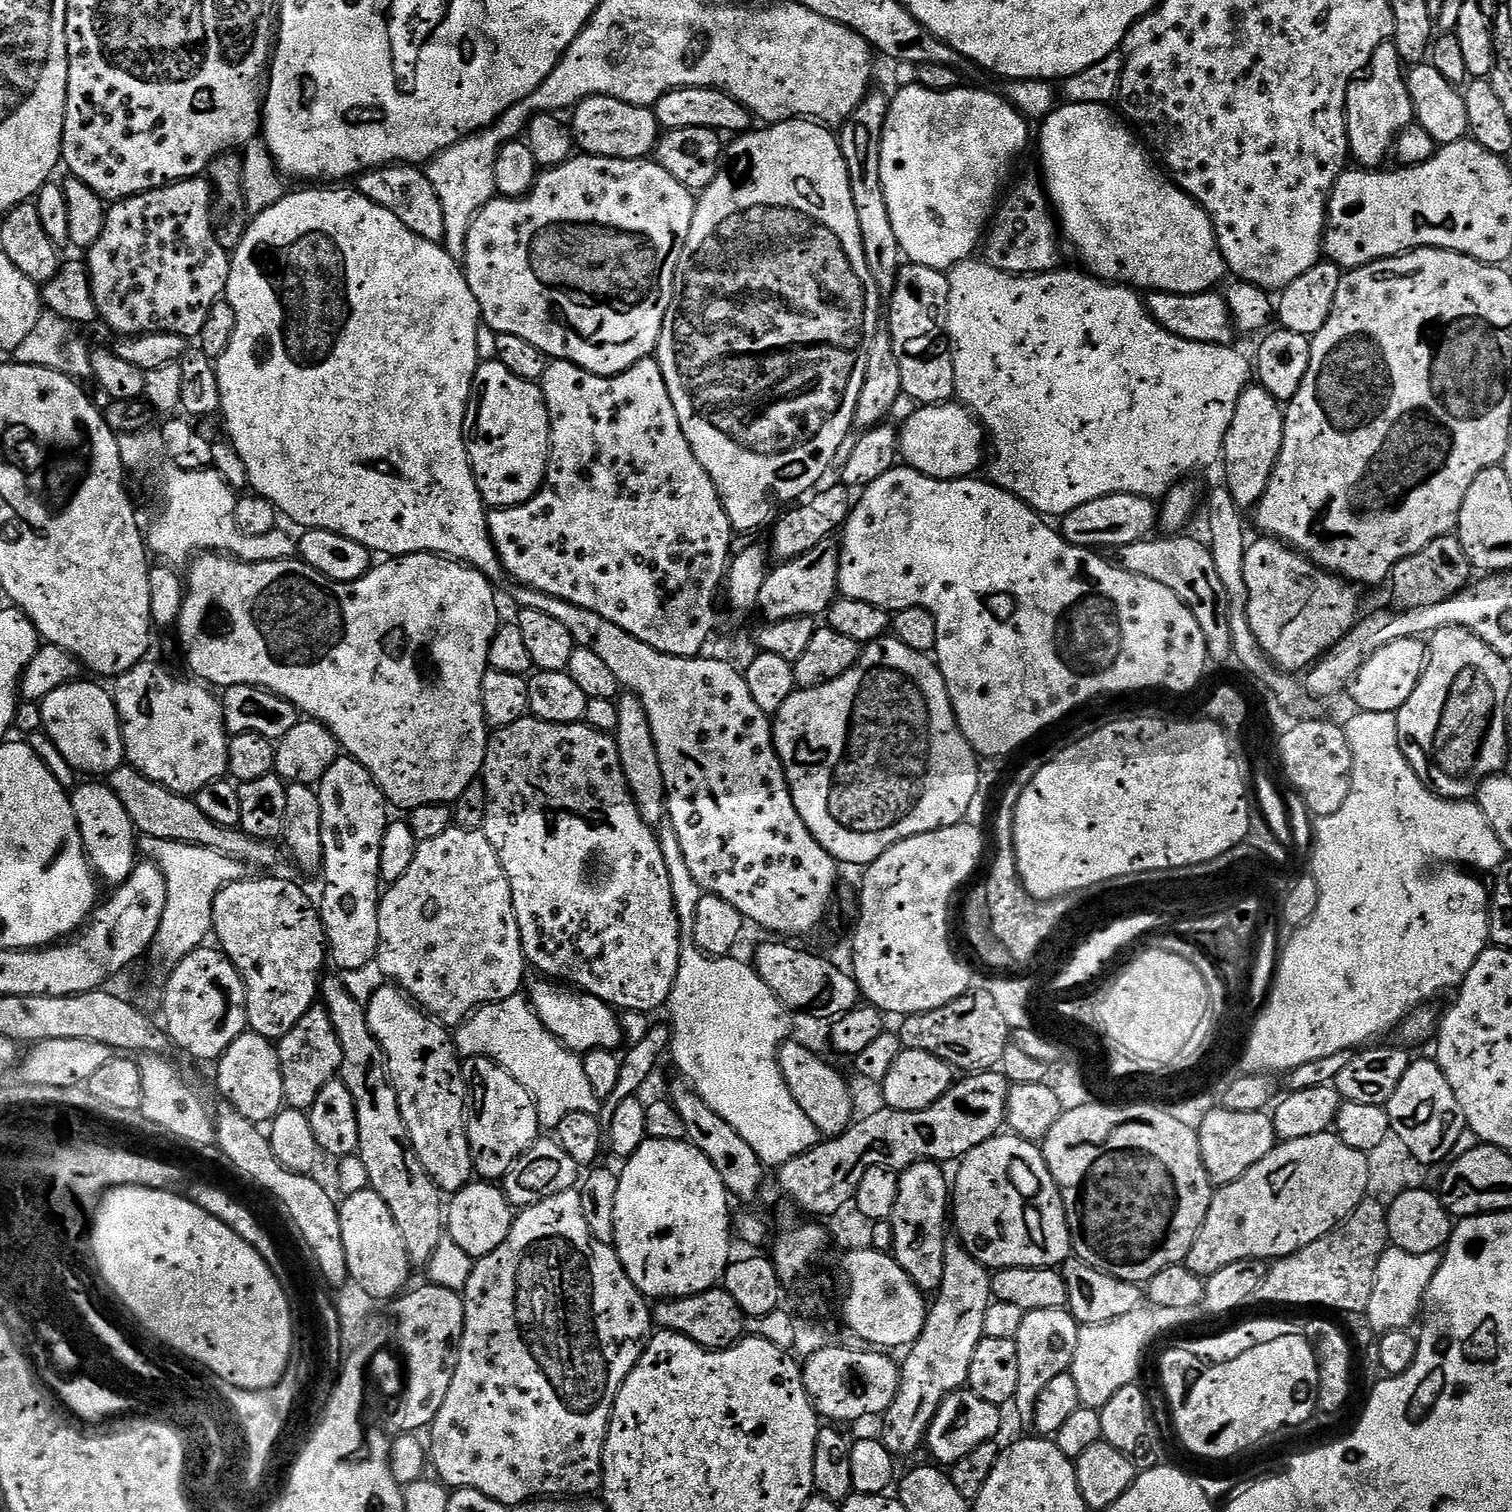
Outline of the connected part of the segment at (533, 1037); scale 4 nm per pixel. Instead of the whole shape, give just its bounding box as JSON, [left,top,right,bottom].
[454,994,602,1129]

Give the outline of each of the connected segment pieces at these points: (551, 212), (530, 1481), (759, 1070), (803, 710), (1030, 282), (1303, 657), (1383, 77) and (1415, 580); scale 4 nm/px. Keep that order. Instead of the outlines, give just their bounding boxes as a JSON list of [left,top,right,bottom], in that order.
[[462,154,696,376],[430,1191,654,1506],[658,822,821,1166],[772,634,979,865],[946,258,1254,518],[1246,539,1358,674],[1344,42,1413,170],[1390,535,1473,609]]

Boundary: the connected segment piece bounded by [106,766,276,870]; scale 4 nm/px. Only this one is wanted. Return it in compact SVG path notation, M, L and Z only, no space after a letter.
M121 766L107 777L106 783L118 796L118 802L122 802L126 808L126 814L130 814L132 824L141 837L153 836L170 842L206 846L226 854L226 858L241 860L245 866L252 867L253 864L256 868L264 868L260 870L271 869L268 867L276 860L276 852L272 849L275 847L271 843L250 838L239 828L223 828L210 822L210 818L198 810L195 799L163 788L158 782L143 776L136 768Z

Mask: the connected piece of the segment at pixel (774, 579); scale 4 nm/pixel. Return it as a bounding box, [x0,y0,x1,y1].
[758,539,840,622]

